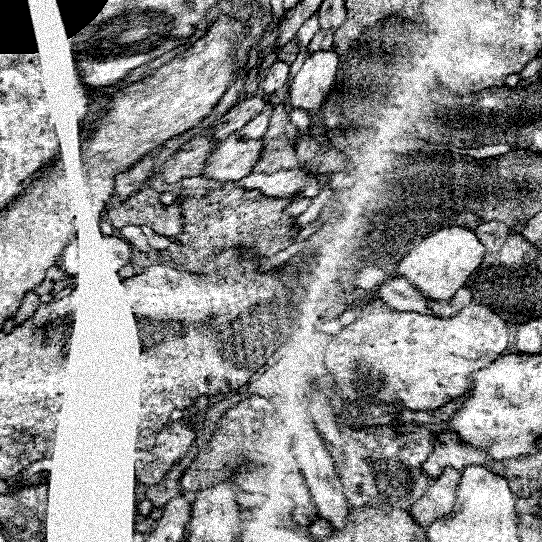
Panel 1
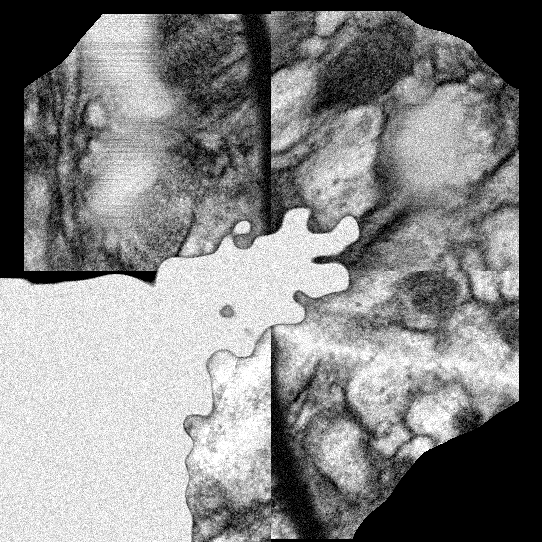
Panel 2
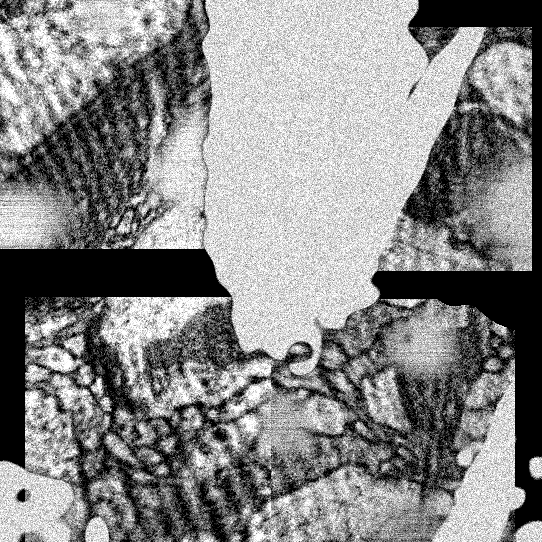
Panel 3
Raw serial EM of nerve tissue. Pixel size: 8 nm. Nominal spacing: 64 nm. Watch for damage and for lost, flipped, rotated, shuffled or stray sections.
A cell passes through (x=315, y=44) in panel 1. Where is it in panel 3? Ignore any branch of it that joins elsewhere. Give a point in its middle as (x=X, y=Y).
(x=364, y=366)

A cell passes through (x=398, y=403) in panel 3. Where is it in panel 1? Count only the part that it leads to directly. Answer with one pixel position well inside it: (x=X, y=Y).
(x=314, y=81)

